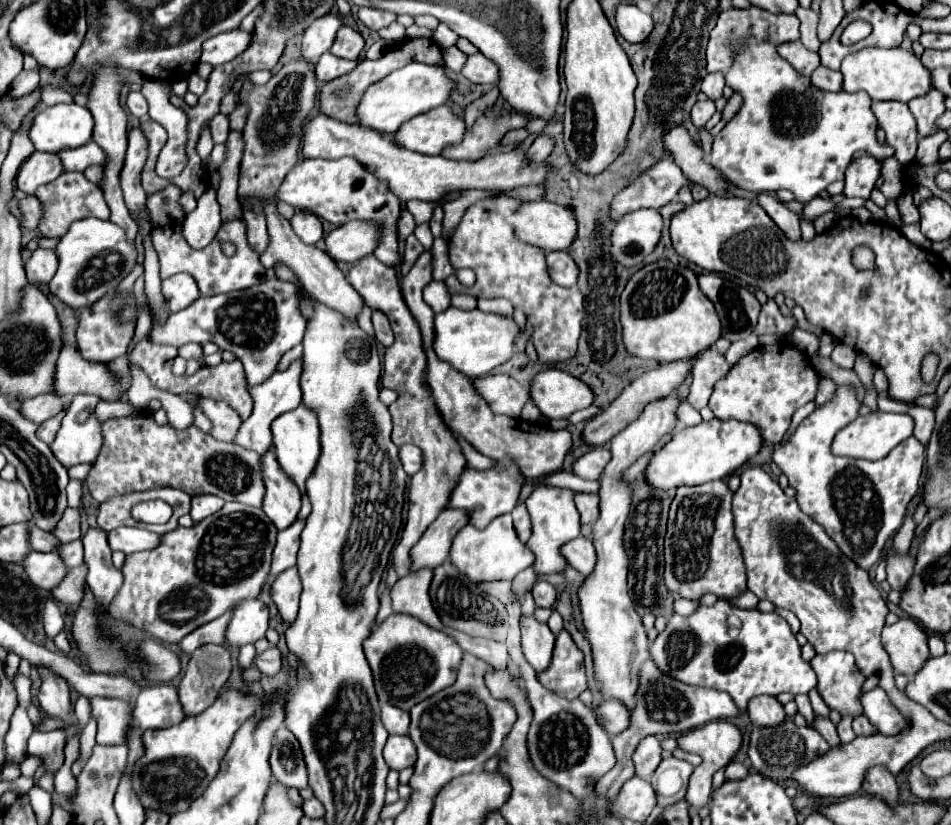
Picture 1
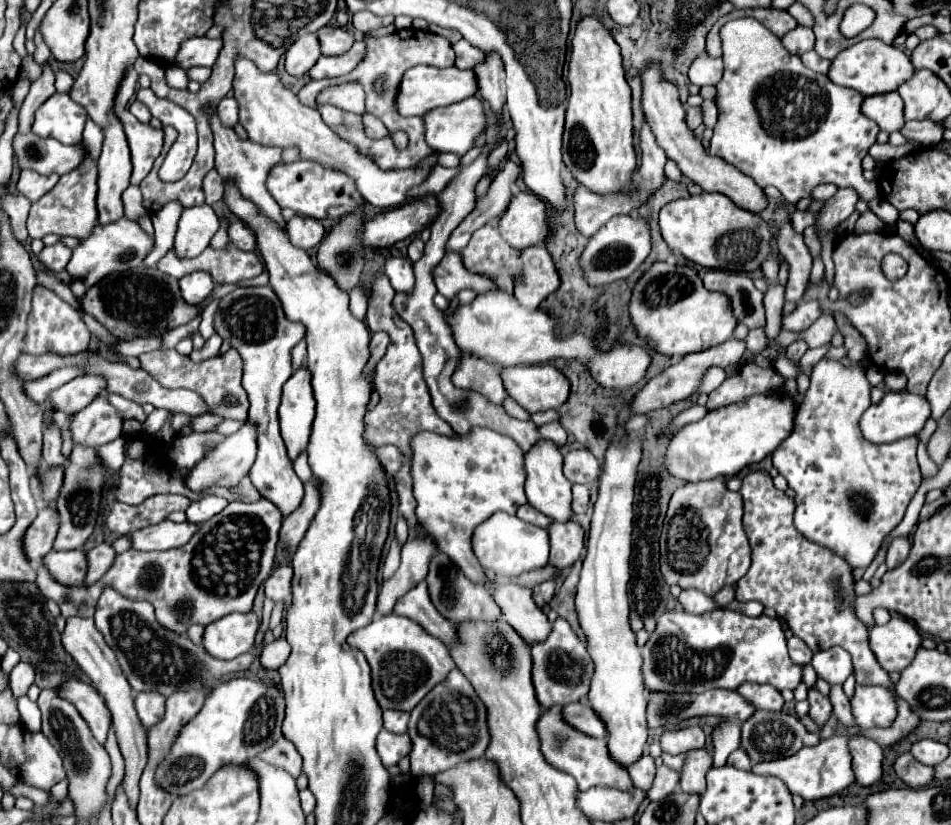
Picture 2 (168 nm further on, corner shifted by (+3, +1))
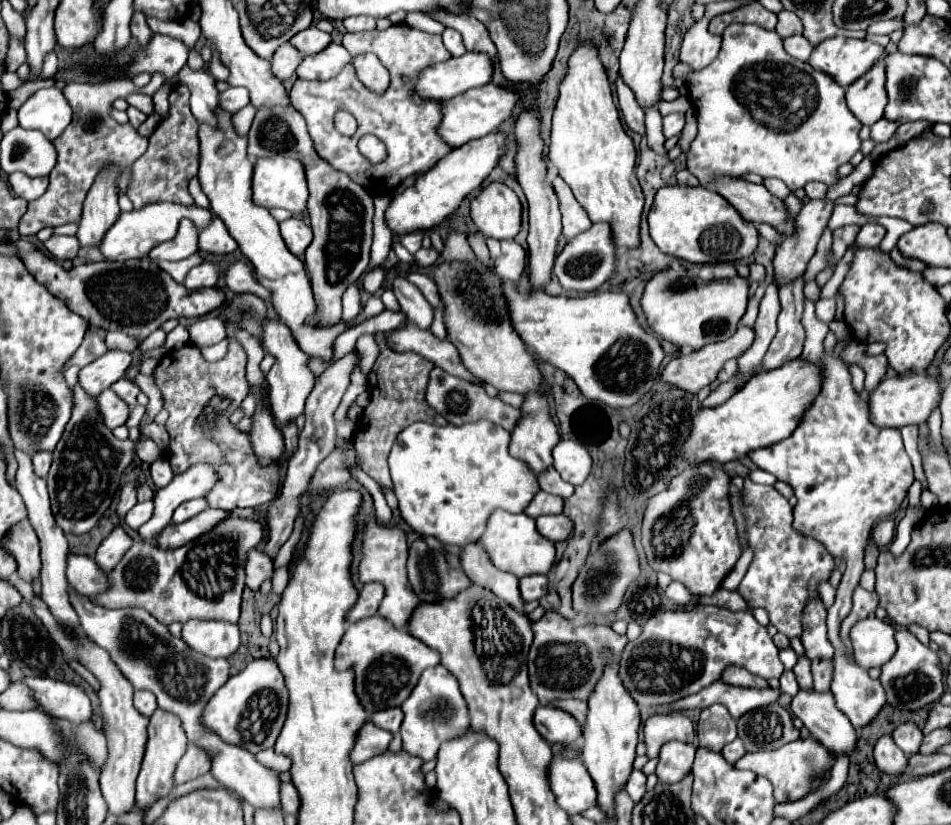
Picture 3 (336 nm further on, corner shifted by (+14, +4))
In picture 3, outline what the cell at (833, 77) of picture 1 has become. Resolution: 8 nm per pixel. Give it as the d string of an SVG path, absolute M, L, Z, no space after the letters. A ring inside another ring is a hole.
M792 35L784 39L784 49L786 53L790 53L792 57L800 59L800 61L808 61L810 53L812 53L812 45L808 43L808 39L804 39L804 35Z

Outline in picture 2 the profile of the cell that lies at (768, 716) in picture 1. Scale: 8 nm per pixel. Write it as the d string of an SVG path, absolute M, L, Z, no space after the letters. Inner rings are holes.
M745 682L745 684L739 686L737 692L747 702L751 702L757 710L773 710L773 712L777 712L777 710L783 708L783 698L781 698L781 694L773 686Z

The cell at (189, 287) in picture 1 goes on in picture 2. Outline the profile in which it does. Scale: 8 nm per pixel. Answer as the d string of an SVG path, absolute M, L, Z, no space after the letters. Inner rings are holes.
M193 272L179 280L179 290L185 302L189 302L191 306L197 306L213 290L213 280L207 272Z

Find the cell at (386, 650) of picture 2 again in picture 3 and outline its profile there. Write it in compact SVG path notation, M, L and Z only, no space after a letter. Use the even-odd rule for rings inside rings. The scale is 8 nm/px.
M378 615L348 625L336 649L336 667L338 671L354 671L356 695L368 713L402 705L402 701L416 687L420 673L428 667L436 667L438 663L438 651L430 649L420 639L412 637L406 629L392 627L386 619Z

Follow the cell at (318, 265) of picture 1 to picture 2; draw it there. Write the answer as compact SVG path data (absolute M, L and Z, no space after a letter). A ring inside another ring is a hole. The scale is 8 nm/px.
M215 114L211 116L211 128L213 128L213 134L215 134L215 170L221 174L221 178L225 182L233 184L245 200L253 202L261 216L273 220L277 226L281 226L281 230L285 230L285 220L281 216L281 208L265 188L265 180L267 180L269 170L281 160L281 148L263 146L263 144L251 142L251 140L241 140L233 132L233 128L221 126L221 122L217 120Z

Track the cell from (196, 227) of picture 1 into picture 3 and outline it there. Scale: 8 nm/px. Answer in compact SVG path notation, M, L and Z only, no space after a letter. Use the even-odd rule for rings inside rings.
M184 219L180 223L178 235L172 241L156 245L148 253L148 257L152 261L180 261L190 257L196 251L198 251L198 229L192 225L192 221Z

